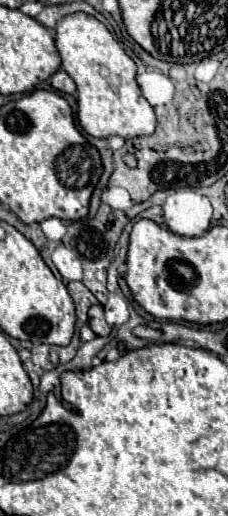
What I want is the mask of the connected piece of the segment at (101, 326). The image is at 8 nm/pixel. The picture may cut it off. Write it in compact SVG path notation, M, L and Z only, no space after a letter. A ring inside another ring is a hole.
M91 306L89 308L89 326L97 336L109 336L111 326L105 322L105 314L103 314L103 306Z

